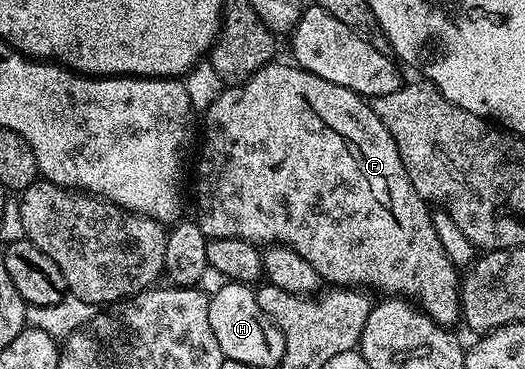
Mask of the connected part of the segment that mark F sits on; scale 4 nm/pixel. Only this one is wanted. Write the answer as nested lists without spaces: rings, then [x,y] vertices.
[[[291,62],[267,63],[258,73],[251,75],[244,83],[225,86],[215,101],[203,112],[204,144],[200,147],[200,164],[196,167],[196,215],[194,221],[209,239],[218,237],[238,237],[257,245],[279,245],[294,249],[298,257],[306,257],[314,269],[318,269],[325,284],[335,285],[340,289],[369,289],[373,287],[384,297],[403,297],[425,311],[439,327],[451,328],[452,323],[459,324],[460,318],[460,280],[458,269],[446,257],[438,233],[434,233],[432,211],[424,198],[410,185],[410,177],[398,157],[394,137],[378,121],[372,112],[371,102],[365,96],[355,95],[342,85],[334,85],[314,73],[302,70]]]

